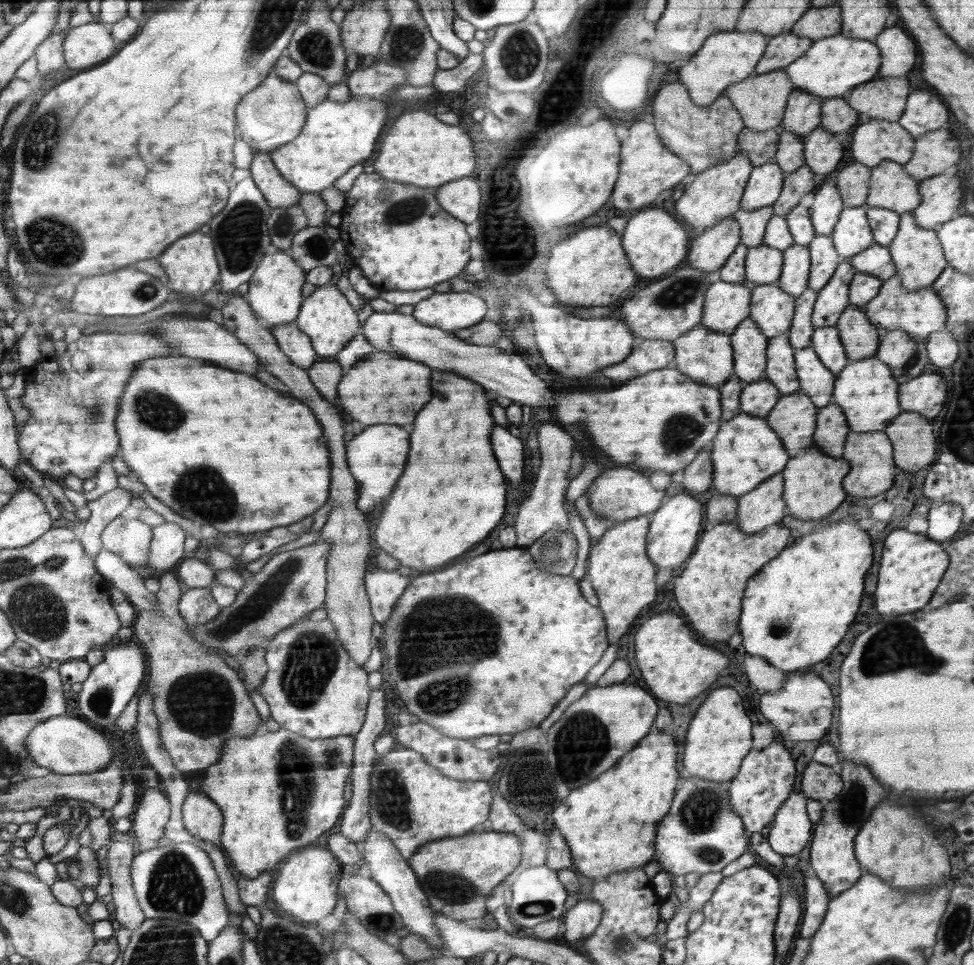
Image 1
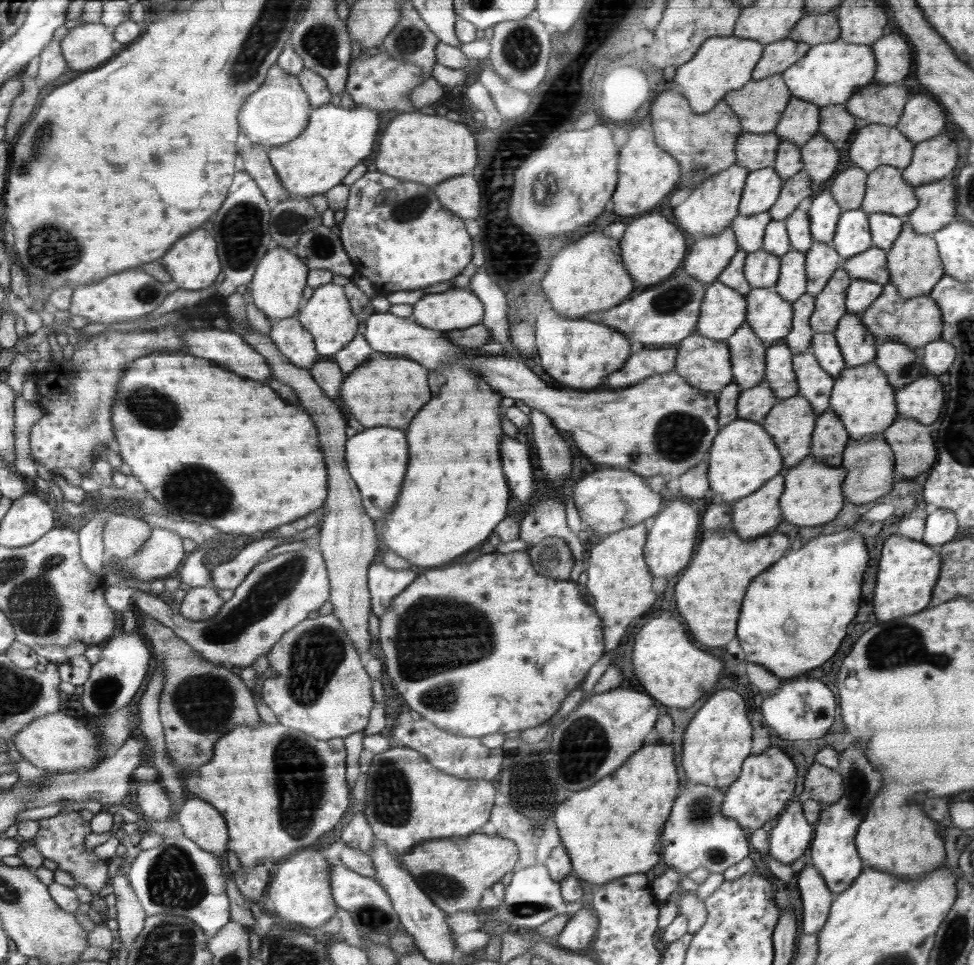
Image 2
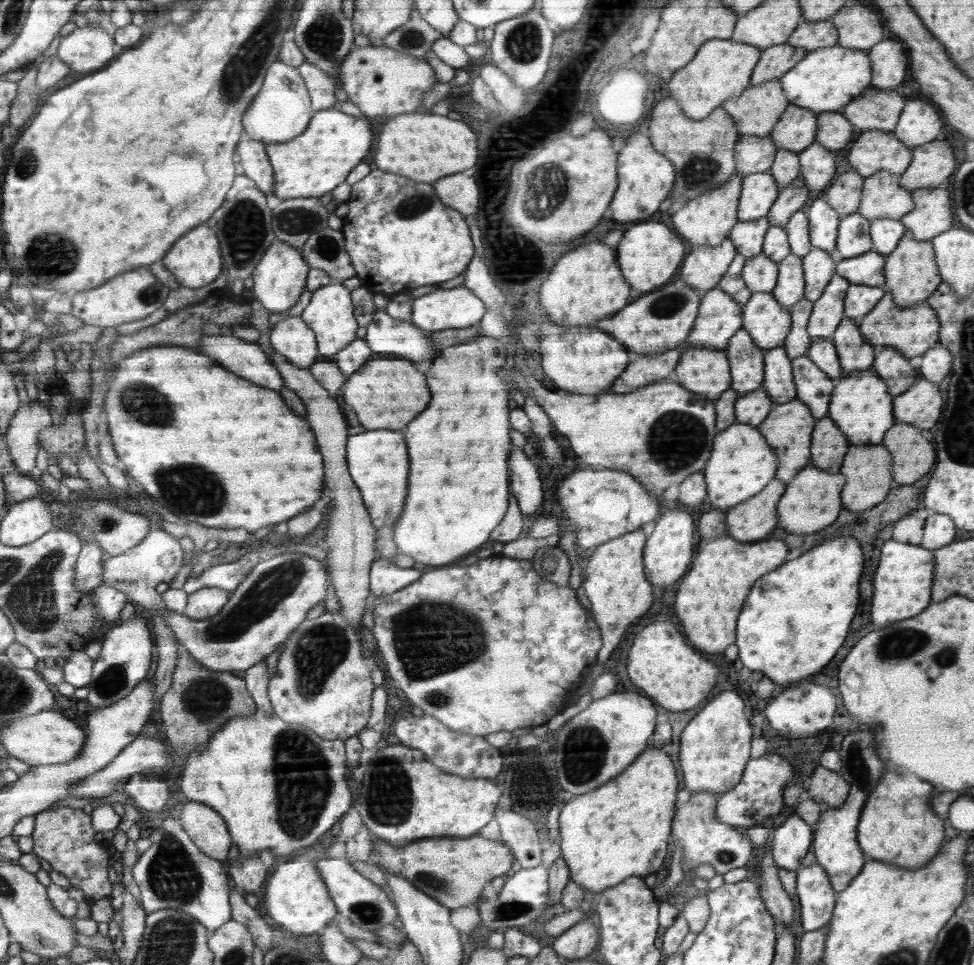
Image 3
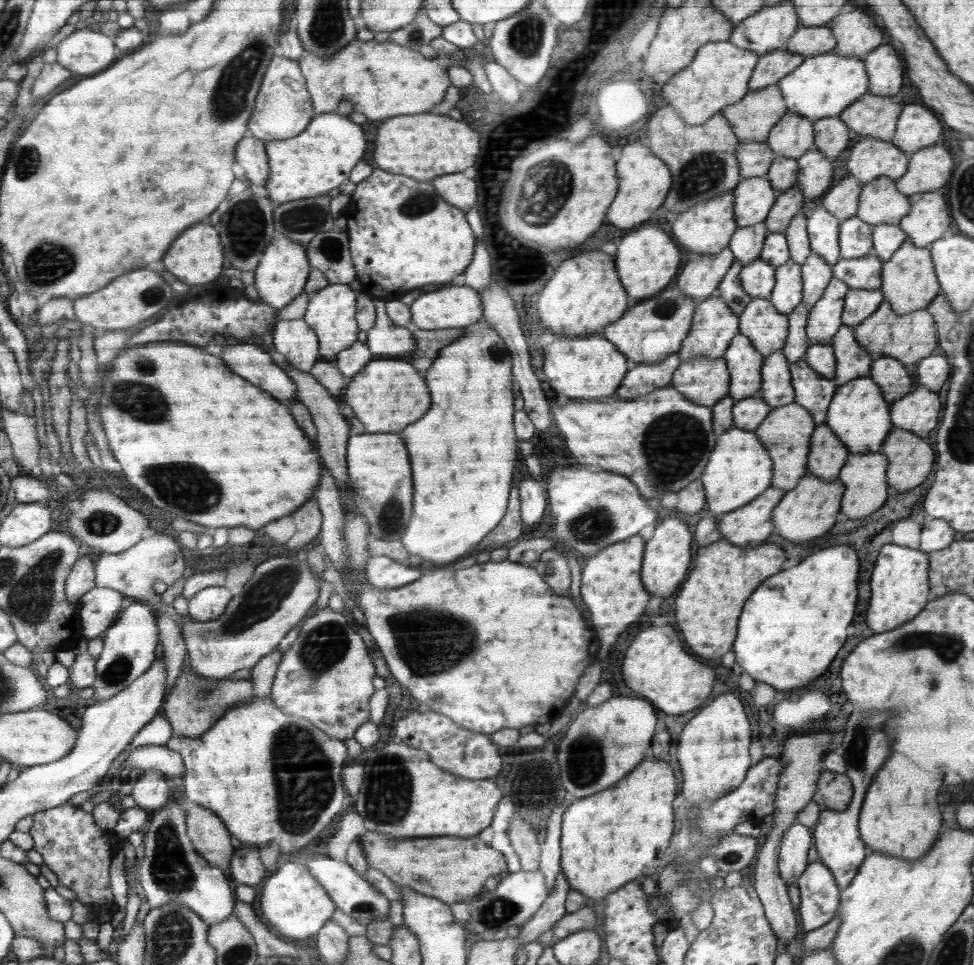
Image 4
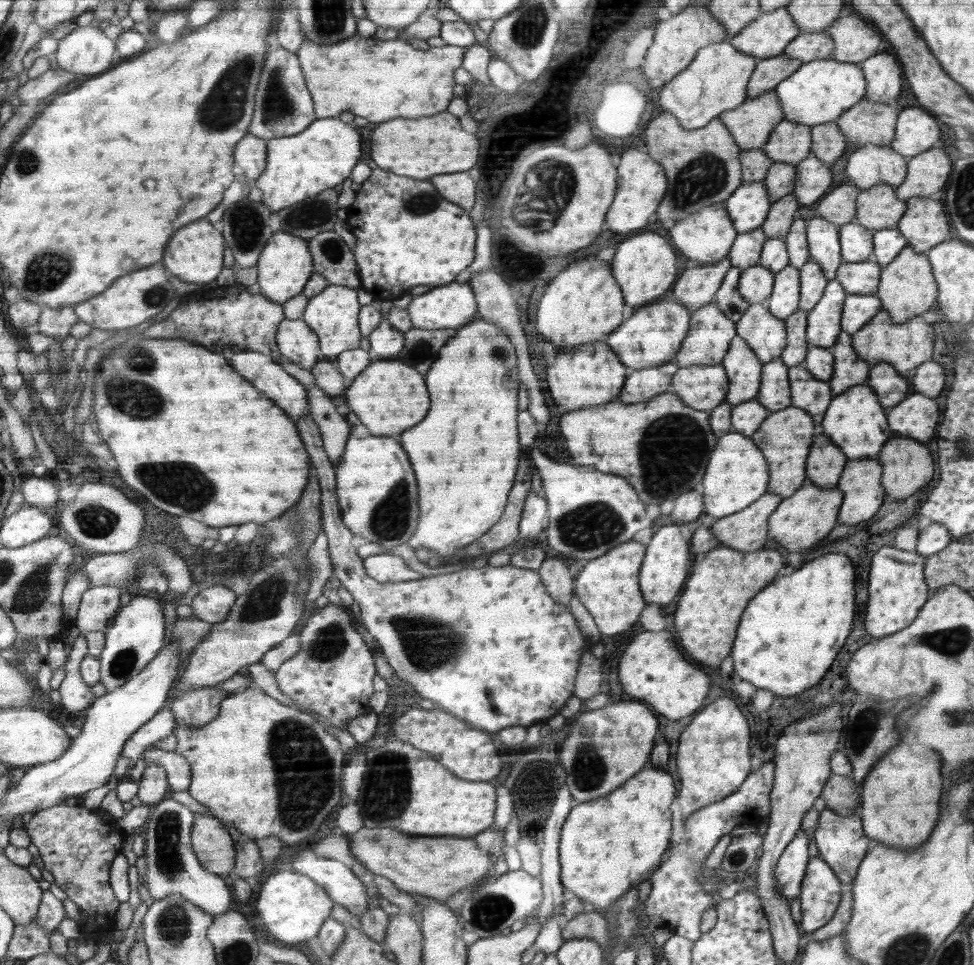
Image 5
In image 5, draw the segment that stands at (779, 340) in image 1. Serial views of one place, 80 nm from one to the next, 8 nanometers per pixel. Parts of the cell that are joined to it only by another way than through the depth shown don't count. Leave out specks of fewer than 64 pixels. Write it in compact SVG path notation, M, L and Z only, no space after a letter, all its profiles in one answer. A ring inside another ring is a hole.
M781 358L771 360L761 373L760 394L756 396L770 414L791 405L788 367Z

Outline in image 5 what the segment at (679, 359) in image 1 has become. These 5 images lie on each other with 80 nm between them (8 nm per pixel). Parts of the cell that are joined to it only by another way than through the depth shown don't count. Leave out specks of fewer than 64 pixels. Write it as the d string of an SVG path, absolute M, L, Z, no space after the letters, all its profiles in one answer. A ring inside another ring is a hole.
M722 364L679 368L670 389L690 408L708 412L728 399L729 377Z

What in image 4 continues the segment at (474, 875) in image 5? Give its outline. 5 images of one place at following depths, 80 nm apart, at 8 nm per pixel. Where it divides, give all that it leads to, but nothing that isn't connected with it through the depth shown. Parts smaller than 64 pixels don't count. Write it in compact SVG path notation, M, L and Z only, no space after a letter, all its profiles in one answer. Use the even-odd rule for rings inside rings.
M364 831L361 834L363 853L370 867L390 877L390 880L401 888L410 888L426 896L437 897L449 905L460 903L464 899L474 899L474 894L482 890L488 876L506 870L504 855L486 845L479 835L466 838L437 838L438 840L402 840L374 831Z

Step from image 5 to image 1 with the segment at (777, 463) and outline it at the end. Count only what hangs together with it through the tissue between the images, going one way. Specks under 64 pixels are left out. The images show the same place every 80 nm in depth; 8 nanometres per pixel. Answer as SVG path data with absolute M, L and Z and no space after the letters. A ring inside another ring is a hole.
M801 391L784 395L764 418L770 420L770 428L781 437L790 458L802 454L813 446L814 430L817 430L816 408L810 396Z

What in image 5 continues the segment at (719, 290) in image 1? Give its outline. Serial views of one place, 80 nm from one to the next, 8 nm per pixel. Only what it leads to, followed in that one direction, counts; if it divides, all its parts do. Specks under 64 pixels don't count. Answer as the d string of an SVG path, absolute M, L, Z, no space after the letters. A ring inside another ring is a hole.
M711 301L692 314L689 332L677 352L676 362L680 368L720 365L728 354L732 340L737 337L737 323L730 320L718 305Z

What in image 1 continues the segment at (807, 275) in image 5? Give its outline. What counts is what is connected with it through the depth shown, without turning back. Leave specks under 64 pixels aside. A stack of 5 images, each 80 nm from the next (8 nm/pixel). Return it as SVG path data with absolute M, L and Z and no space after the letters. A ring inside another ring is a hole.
M815 235L809 244L810 270L807 288L822 290L841 263L833 240L824 235Z

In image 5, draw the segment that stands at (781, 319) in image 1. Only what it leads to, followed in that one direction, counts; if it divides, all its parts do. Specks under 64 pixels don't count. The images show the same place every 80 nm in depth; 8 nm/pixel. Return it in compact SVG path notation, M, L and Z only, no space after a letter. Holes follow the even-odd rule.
M766 303L750 304L737 322L736 329L737 336L743 338L746 344L757 353L758 360L762 361L763 366L771 360L781 358L787 339L785 321L774 316Z

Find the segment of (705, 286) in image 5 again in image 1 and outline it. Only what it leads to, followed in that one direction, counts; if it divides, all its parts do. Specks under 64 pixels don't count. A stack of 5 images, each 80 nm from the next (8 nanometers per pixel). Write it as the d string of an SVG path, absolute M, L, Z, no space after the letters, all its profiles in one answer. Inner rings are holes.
M733 216L723 218L694 239L687 265L716 275L740 244L740 225Z

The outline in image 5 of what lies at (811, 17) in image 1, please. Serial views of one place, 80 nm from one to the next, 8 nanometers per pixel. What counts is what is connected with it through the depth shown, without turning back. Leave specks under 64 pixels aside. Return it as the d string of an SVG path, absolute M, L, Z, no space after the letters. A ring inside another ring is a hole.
M826 31L820 32L802 32L785 48L785 55L796 60L801 60L803 64L812 62L814 60L826 60L831 58L836 42L833 40L831 34Z

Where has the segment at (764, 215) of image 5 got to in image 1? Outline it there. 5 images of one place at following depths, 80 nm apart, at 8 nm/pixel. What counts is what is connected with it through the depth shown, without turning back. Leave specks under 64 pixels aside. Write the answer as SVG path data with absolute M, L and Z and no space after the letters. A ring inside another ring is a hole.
M775 163L753 167L741 200L741 210L757 210L777 202L784 180L785 173Z

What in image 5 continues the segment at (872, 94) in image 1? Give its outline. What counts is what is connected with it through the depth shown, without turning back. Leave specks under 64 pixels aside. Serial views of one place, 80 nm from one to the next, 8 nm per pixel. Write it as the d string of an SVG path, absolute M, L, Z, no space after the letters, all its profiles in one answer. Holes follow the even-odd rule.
M865 98L835 122L850 144L888 147L895 137L899 112L893 103L874 103Z

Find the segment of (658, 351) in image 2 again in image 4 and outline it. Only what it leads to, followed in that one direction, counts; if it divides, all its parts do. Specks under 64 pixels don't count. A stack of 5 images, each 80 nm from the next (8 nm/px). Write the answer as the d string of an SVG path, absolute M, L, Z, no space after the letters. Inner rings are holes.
M678 352L660 362L636 364L625 375L625 379L622 380L621 386L617 388L614 396L620 400L634 400L657 388L668 387L680 364Z

